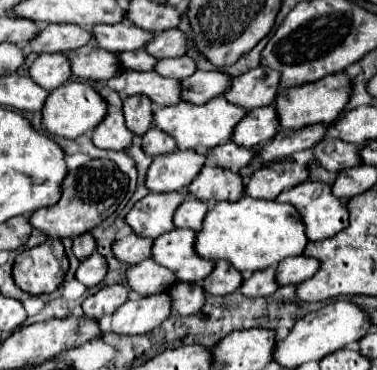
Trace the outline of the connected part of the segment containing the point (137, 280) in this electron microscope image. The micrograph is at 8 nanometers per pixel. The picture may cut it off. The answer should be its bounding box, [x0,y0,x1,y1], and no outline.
[126,257,176,295]

